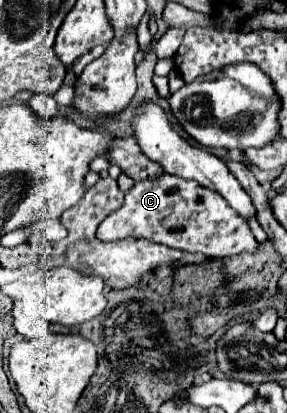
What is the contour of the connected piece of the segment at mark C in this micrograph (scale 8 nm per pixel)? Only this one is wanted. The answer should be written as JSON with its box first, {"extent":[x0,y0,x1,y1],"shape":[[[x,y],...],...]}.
{"extent":[97,173,259,259],"shape":[[[165,173],[157,179],[135,183],[133,189],[125,193],[123,207],[97,227],[97,239],[101,241],[125,237],[145,237],[173,249],[205,255],[209,259],[233,257],[243,251],[253,253],[259,245],[247,221],[237,215],[237,211],[233,211],[229,203],[217,195],[217,191],[209,191],[199,183],[177,179]]]}

